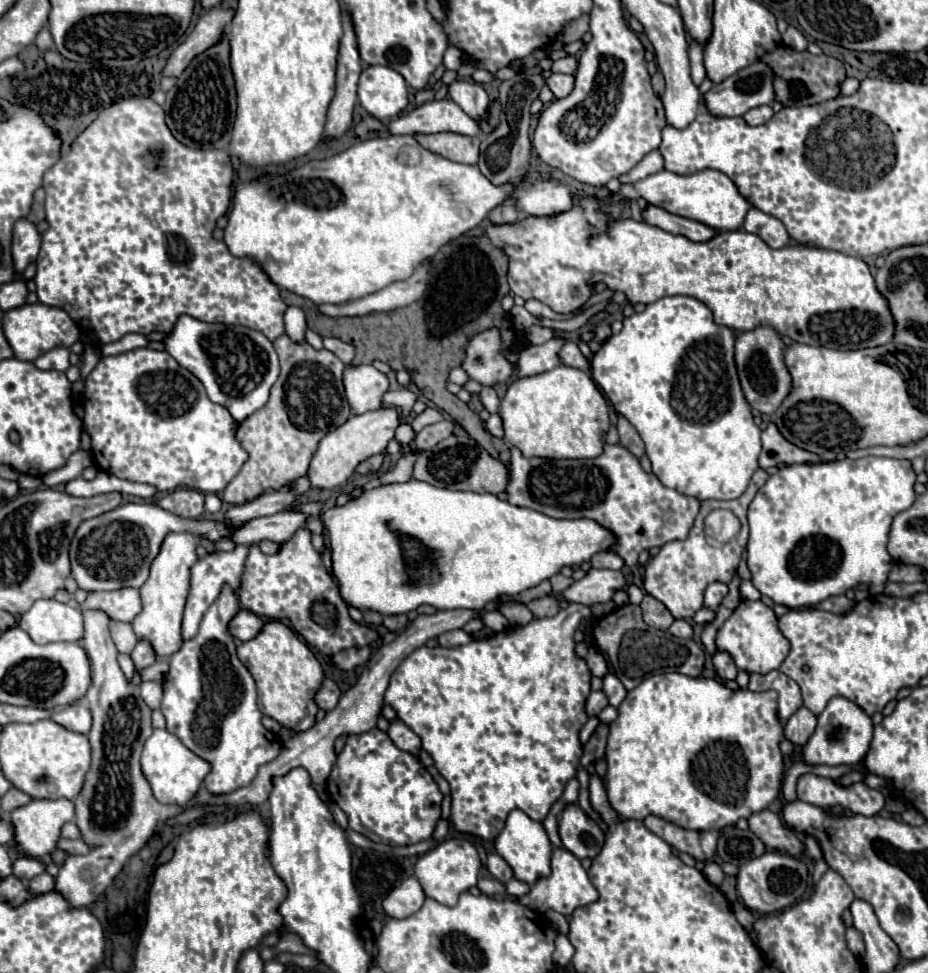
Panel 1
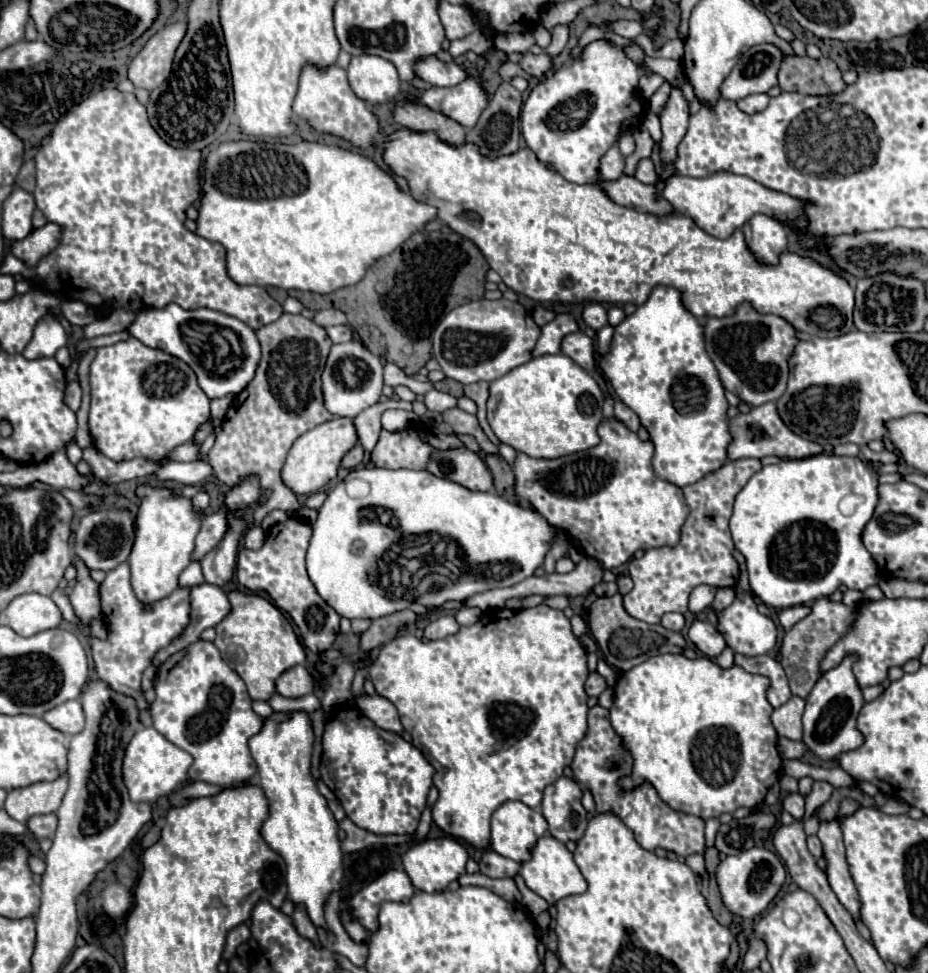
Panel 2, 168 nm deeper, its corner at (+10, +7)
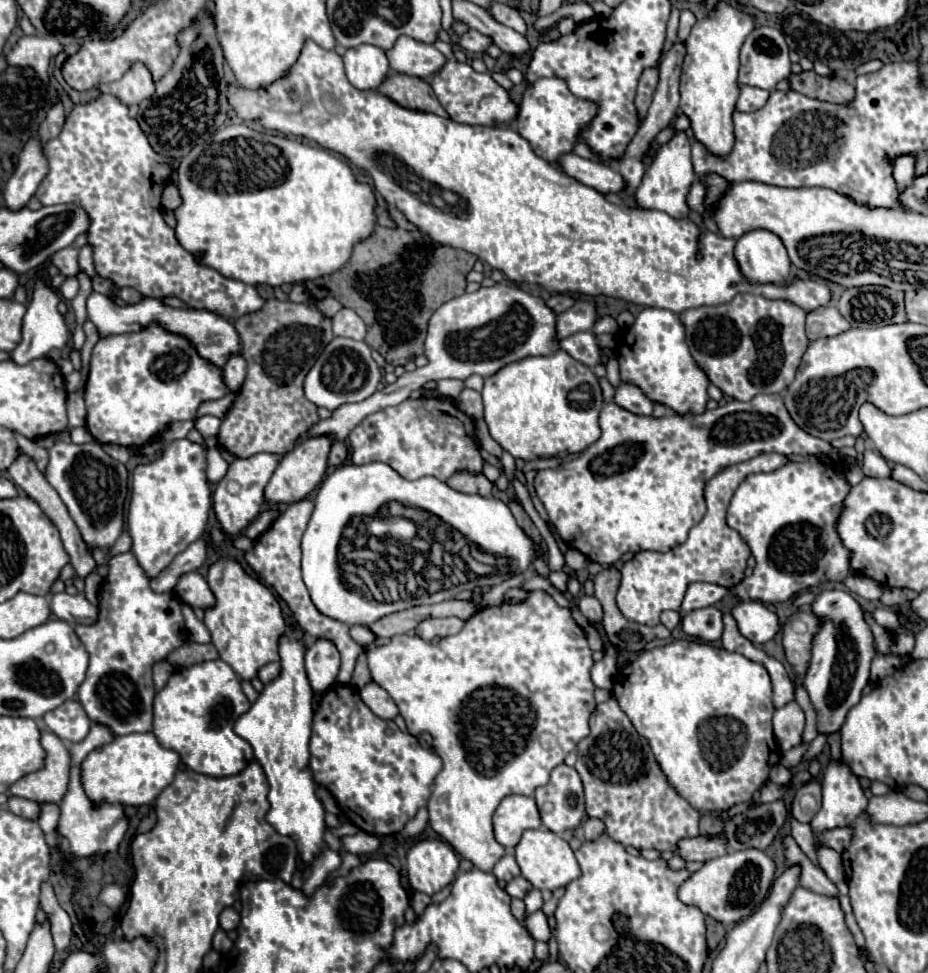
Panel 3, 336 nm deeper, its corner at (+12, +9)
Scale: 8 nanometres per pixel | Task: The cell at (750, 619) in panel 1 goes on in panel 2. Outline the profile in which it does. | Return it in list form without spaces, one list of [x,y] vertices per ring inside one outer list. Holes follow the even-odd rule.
[[[740,594],[718,616],[718,630],[724,634],[728,646],[744,656],[768,654],[778,640],[776,624],[758,612],[752,596]]]

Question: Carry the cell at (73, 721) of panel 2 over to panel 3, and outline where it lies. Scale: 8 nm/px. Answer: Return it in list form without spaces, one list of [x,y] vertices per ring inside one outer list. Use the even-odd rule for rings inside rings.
[[[68,700],[60,704],[56,710],[50,710],[42,718],[42,724],[58,738],[68,742],[84,740],[90,730],[90,718],[76,700]]]

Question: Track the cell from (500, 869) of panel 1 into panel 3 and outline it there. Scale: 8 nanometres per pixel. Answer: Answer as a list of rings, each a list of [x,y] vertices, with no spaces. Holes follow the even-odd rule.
[[[506,852],[506,854],[496,862],[492,874],[494,874],[498,880],[502,880],[502,882],[510,882],[512,878],[520,876],[520,868],[518,868],[518,864],[516,864],[514,854],[512,854],[512,852]]]

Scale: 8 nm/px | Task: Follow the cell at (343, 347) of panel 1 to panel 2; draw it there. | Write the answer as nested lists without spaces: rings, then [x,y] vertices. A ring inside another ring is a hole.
[[[330,326],[326,328],[328,336],[338,344],[338,342],[350,342],[354,338],[354,330],[348,326]]]

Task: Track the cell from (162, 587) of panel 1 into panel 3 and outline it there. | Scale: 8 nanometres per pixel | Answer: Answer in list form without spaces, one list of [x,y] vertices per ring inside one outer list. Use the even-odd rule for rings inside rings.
[[[186,438],[174,440],[166,446],[162,458],[148,464],[140,464],[134,470],[132,498],[128,508],[128,534],[132,538],[132,554],[136,556],[148,578],[156,578],[164,568],[168,568],[176,554],[186,550],[190,542],[204,534],[210,506],[210,486],[206,482],[206,446],[202,444],[194,444]]]

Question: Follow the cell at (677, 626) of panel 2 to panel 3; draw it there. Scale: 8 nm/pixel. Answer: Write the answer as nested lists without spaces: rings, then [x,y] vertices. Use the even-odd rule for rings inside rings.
[[[674,610],[662,612],[660,622],[662,622],[662,624],[668,628],[668,630],[674,630],[674,628],[680,624],[680,612],[674,612]]]

